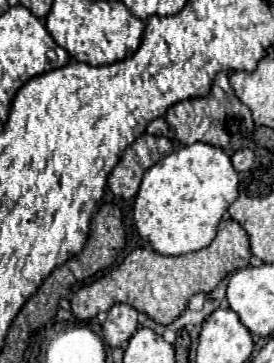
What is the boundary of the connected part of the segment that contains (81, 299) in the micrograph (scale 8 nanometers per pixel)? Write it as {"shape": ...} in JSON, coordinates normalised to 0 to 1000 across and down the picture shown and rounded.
{"shape":[[[810,606],[781,667],[723,694],[664,705],[599,705],[540,683],[482,689],[445,727],[321,788],[299,788],[263,821],[263,865],[285,882],[343,876],[358,860],[394,860],[401,843],[460,832],[504,860],[540,865],[577,893],[628,893],[686,843],[686,826],[723,804],[774,804],[796,777],[869,738],[898,738],[920,711],[898,634],[861,606]]]}

